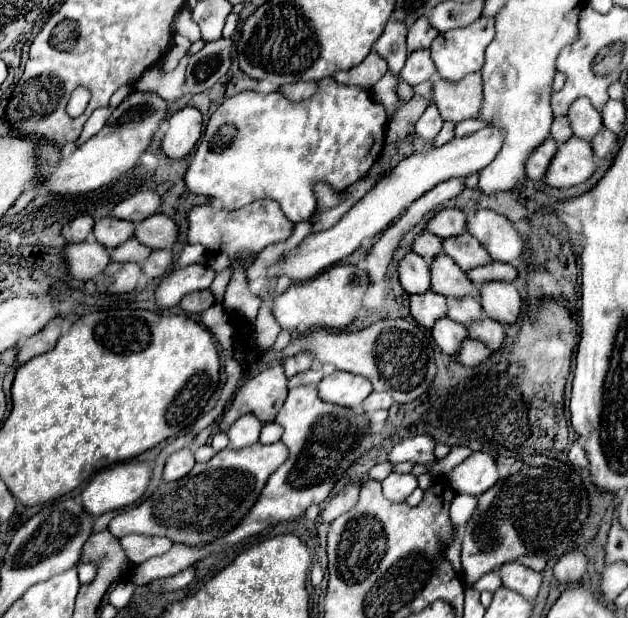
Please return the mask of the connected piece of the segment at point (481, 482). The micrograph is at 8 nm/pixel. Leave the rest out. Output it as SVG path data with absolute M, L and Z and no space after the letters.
M473 452L465 462L447 474L447 482L457 494L481 496L499 480L499 472L491 454Z

